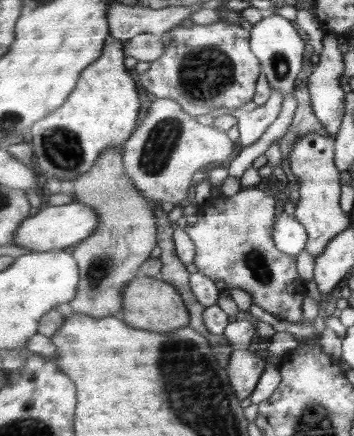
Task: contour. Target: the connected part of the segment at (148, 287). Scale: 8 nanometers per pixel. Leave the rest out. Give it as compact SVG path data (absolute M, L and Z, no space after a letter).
M139 278L129 282L123 293L123 309L112 314L124 320L129 326L148 331L171 332L176 328L189 325L191 315L187 304L175 287L158 278Z

